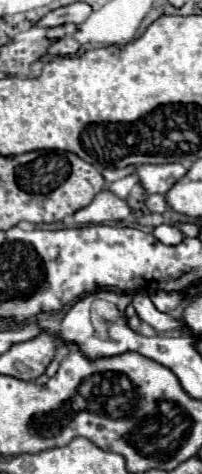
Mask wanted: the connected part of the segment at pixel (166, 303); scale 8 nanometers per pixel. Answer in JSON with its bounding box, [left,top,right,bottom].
[150,292,182,312]

